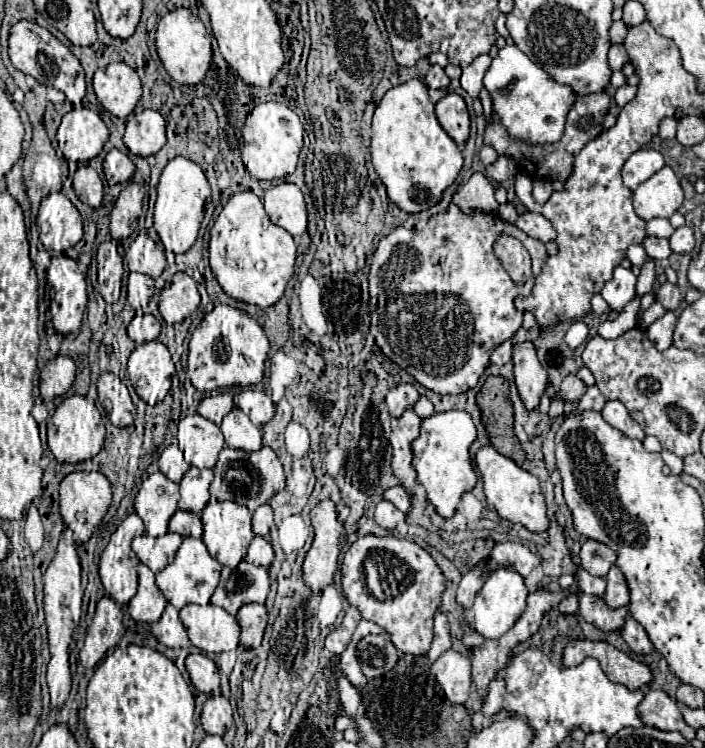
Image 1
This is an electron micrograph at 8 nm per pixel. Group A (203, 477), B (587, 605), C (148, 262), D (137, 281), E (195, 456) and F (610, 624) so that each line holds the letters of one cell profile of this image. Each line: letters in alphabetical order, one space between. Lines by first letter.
A
B F
C
D
E

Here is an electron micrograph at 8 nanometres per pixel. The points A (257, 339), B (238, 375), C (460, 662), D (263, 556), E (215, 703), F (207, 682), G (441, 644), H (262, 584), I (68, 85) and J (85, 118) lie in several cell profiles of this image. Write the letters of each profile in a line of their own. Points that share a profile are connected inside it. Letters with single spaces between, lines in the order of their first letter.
A B
C
D
E
F
G
H
I
J

